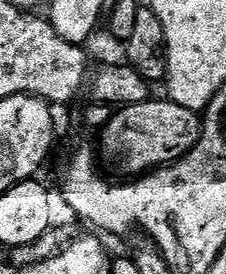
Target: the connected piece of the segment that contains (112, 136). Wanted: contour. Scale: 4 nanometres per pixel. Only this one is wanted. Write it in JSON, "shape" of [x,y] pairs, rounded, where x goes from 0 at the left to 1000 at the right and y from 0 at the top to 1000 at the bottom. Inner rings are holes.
{"shape":[[[668,354],[619,383],[544,391],[491,416],[442,478],[451,566],[558,646],[624,646],[708,609],[783,595],[894,507],[894,442],[872,405],[836,405],[730,358]]]}

